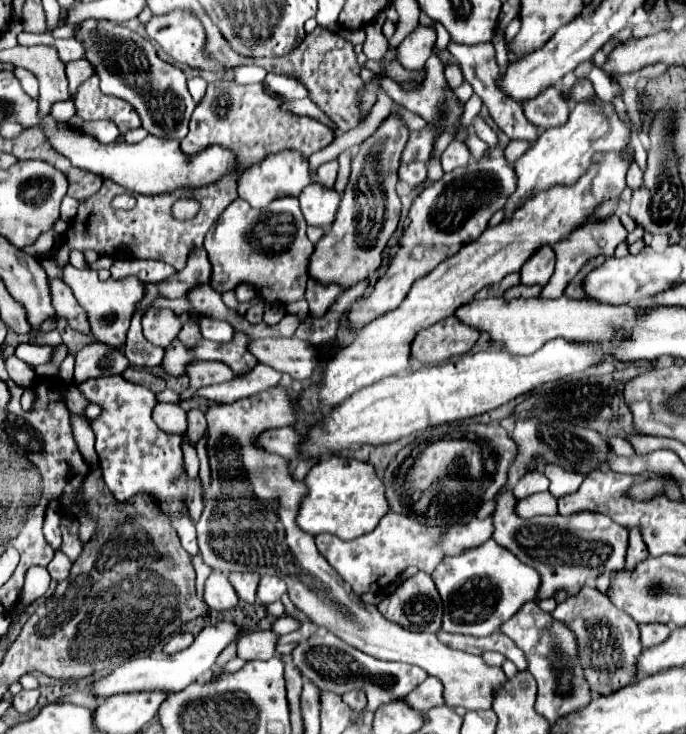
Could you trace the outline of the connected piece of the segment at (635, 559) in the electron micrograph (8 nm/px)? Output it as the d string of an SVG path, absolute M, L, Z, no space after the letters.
M638 527L630 529L630 545L628 545L628 555L626 555L626 569L630 569L632 565L640 563L644 557L648 557L648 549L642 541L642 533Z

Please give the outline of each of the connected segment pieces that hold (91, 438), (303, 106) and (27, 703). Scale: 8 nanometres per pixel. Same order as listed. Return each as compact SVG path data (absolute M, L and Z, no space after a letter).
M70 411L70 417L72 417L70 421L72 421L72 431L74 431L74 441L80 453L84 455L84 461L90 465L90 469L96 469L98 461L96 461L95 434L92 427L84 421L82 415L76 415Z
M310 99L284 101L282 107L284 107L284 111L290 111L290 113L294 113L294 115L308 115L308 117L314 117L314 119L322 121L322 123L328 125L328 127L336 127L336 125L332 125L332 121L330 121L324 113L320 113L320 109L318 109Z
M22 689L18 695L14 695L14 703L12 703L12 705L16 707L16 711L28 713L28 711L36 705L38 697L40 697L40 691L38 691L38 689L30 689L30 691Z

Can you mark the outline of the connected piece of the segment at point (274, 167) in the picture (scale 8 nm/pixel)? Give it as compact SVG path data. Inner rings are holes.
M284 151L284 153L276 153L272 157L266 157L260 165L254 165L252 169L246 169L240 175L240 181L238 181L238 195L242 199L246 199L254 209L262 209L272 199L276 199L278 193L280 195L298 195L300 189L304 189L308 183L322 183L322 185L332 187L334 181L336 181L336 173L338 173L338 161L332 159L332 161L328 161L328 163L318 167L316 177L310 177L308 161L302 159L300 153Z

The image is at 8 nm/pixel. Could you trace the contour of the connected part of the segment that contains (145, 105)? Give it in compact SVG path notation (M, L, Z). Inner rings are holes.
M86 19L82 21L76 39L86 45L86 59L94 65L96 75L100 77L100 89L112 97L128 101L140 115L142 127L150 135L182 139L188 133L188 121L196 103L188 93L186 75L180 67L162 61L146 37L112 21Z

